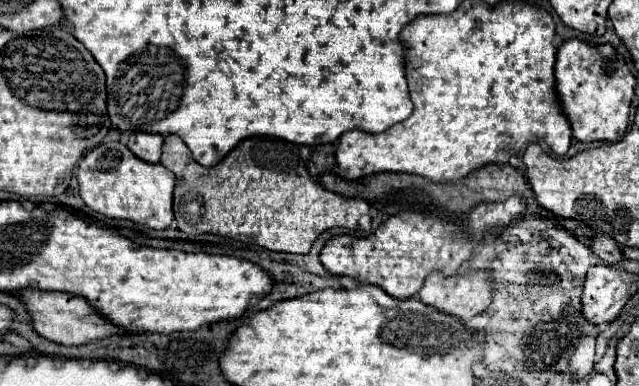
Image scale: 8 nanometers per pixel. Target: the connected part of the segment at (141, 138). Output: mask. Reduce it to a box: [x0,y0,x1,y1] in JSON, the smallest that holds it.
[127,133,163,163]

